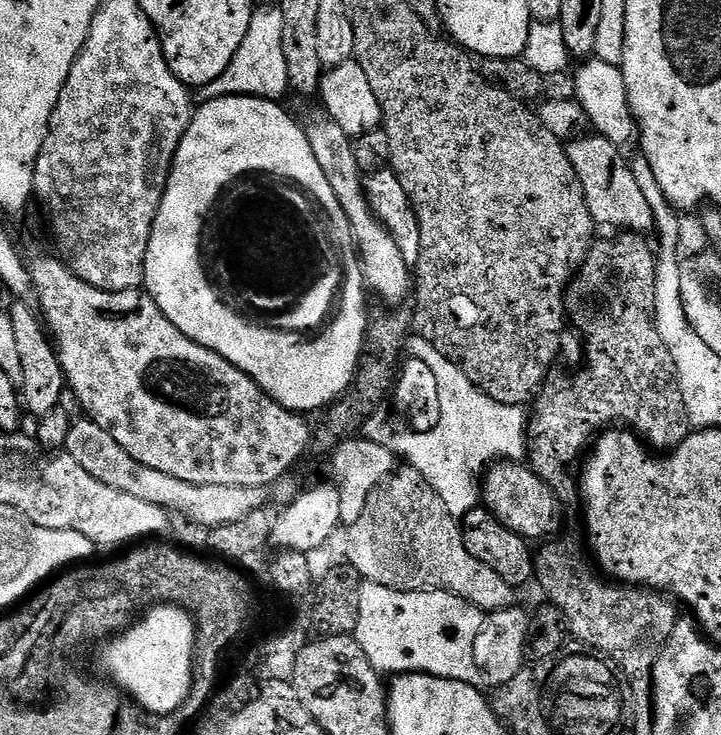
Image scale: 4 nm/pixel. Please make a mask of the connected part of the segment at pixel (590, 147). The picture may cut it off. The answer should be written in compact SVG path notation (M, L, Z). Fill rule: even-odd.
M599 134L591 135L569 139L566 147L570 166L574 166L578 182L582 182L592 221L598 226L604 227L605 224L608 228L620 228L616 230L631 230L636 234L651 233L656 226L654 210L650 210L650 202L646 202L638 181L634 178L629 157L620 153L623 152L621 145L610 142Z

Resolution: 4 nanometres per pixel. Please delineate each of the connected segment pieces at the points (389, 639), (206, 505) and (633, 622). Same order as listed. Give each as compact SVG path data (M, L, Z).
M364 582L360 585L358 626L354 639L360 643L366 658L381 674L429 672L431 676L476 684L478 673L474 662L474 638L478 638L484 618L485 613L473 604L467 604L453 592L399 592Z
M73 419L70 434L66 434L63 451L70 458L74 458L74 462L78 462L78 466L82 466L82 470L86 470L86 474L98 478L98 482L106 482L106 486L114 486L114 490L122 490L122 494L131 494L133 498L142 498L142 502L150 502L159 508L166 508L169 513L181 512L193 525L201 524L207 528L226 526L226 522L238 522L238 518L246 518L246 514L254 514L254 510L265 507L269 503L268 488L198 486L182 482L182 478L170 478L170 474L162 474L162 470L150 470L150 466L142 466L142 462L130 458L130 454L126 454L126 450L122 450L122 446L118 446L118 442L114 442L114 438L110 438L110 434L106 434L106 430L102 430L102 426L98 426L95 420Z
M552 538L539 545L540 552L538 548L534 556L535 583L540 583L541 590L548 595L547 603L563 616L571 639L573 636L581 645L607 656L634 683L647 685L658 654L662 654L670 630L676 625L677 605L659 591L609 582L594 567L583 543L560 539Z

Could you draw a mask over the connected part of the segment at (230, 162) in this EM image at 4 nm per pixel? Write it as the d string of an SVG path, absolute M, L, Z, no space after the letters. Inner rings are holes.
M223 96L217 100L203 101L193 111L186 134L180 139L172 163L172 173L168 176L168 185L150 234L144 263L143 287L162 310L162 314L166 314L166 318L170 318L170 322L174 322L174 326L178 326L182 334L226 358L283 408L301 414L316 411L319 413L339 400L341 394L351 386L352 377L358 371L364 328L356 325L355 318L348 314L317 343L305 346L286 336L268 336L268 332L256 332L256 328L240 324L240 320L236 320L232 312L227 312L220 308L220 304L216 304L216 296L208 292L208 284L204 284L204 276L200 276L200 263L196 260L196 232L200 232L200 216L204 216L208 200L216 196L216 188L220 188L220 184L224 184L228 176L236 176L236 172L244 172L244 168L272 168L272 172L284 172L284 176L293 176L295 180L300 180L300 184L308 184L308 188L312 188L312 192L320 196L320 204L324 204L324 208L332 212L334 219L342 226L347 225L346 213L342 211L342 206L338 206L334 188L327 181L326 174L322 174L322 166L318 166L314 150L310 150L307 131L301 125L299 128L280 106L277 101L263 100L261 96Z

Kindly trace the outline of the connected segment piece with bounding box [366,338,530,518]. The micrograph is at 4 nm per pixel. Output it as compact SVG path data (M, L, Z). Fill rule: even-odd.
M419 338L407 341L407 351L411 359L426 362L434 372L438 382L440 399L440 417L438 426L429 432L396 432L394 425L388 421L387 411L381 410L368 419L367 435L374 442L391 445L397 457L404 456L407 463L442 498L446 510L451 516L462 518L471 508L477 507L482 500L482 473L493 462L501 460L523 461L528 446L527 427L529 417L524 416L525 409L515 404L499 404L491 400L485 392L480 391L461 368L454 366L430 342Z

